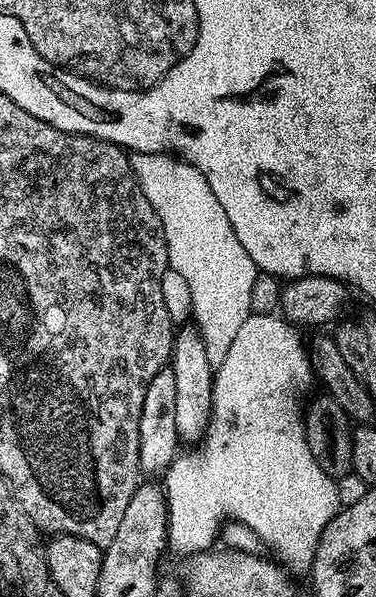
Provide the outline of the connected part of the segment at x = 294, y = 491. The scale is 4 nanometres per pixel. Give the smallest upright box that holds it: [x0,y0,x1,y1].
[164,313,340,577]

